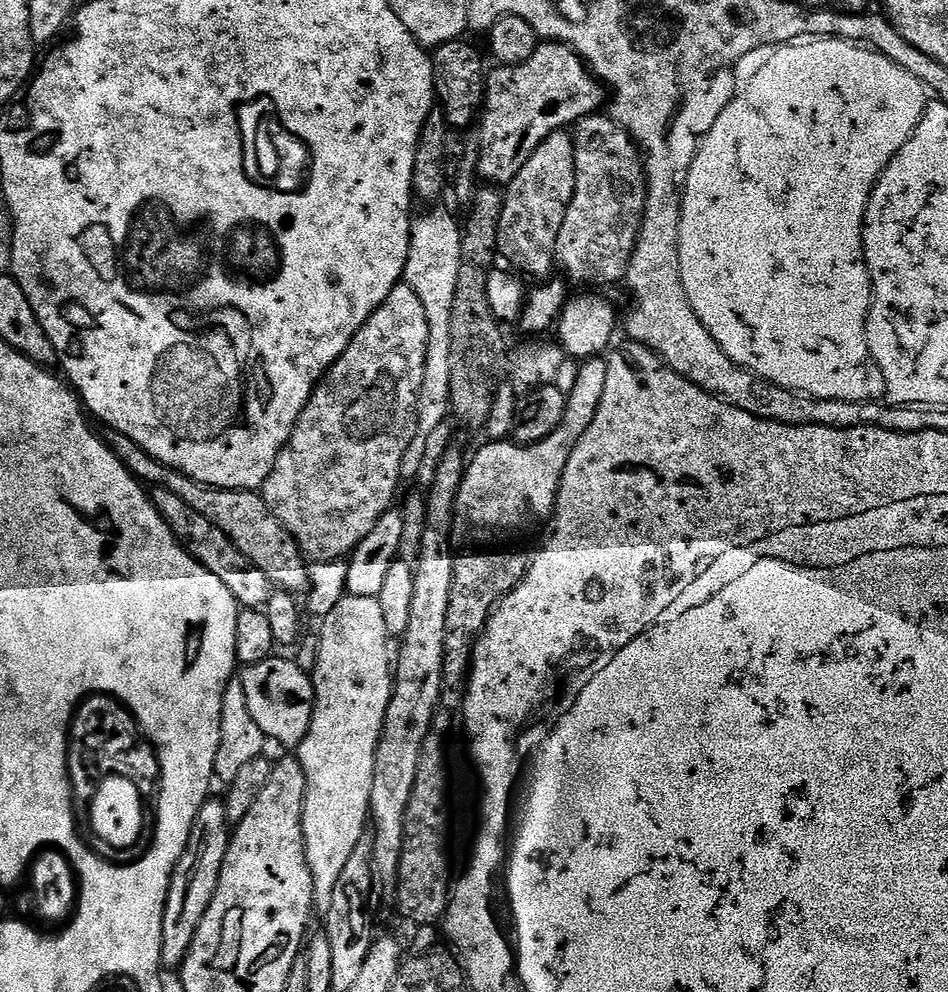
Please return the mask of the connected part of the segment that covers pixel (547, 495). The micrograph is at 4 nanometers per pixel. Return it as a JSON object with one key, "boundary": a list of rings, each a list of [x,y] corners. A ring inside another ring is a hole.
{"boundary":[[[589,358],[580,364],[578,382],[566,395],[568,405],[558,430],[537,444],[517,444],[505,440],[484,442],[467,461],[462,486],[456,499],[454,528],[470,539],[479,536],[508,536],[511,532],[528,532],[539,524],[547,525],[556,510],[556,495],[560,493],[562,474],[574,446],[590,430],[602,393],[606,391],[607,359]]]}

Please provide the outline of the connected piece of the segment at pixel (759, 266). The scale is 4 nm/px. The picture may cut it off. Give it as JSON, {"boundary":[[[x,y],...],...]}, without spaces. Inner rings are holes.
{"boundary":[[[812,44],[812,48],[784,48],[784,52],[779,52],[776,59],[760,72],[760,76],[756,76],[756,80],[753,80],[752,84],[749,84],[748,90],[736,98],[731,107],[727,107],[726,110],[722,110],[722,114],[718,114],[714,126],[710,126],[710,130],[700,142],[700,149],[694,154],[688,181],[684,184],[684,201],[680,204],[680,273],[682,274],[682,286],[686,290],[686,298],[694,310],[694,314],[698,314],[702,326],[706,326],[706,330],[710,330],[714,342],[718,342],[718,346],[722,346],[722,350],[740,368],[744,368],[761,380],[769,380],[771,384],[776,384],[779,388],[785,388],[791,392],[803,392],[805,396],[812,396],[816,400],[876,402],[885,395],[882,370],[876,365],[870,354],[868,338],[865,335],[864,319],[872,308],[872,279],[868,273],[868,263],[864,260],[864,215],[866,206],[870,202],[870,194],[875,190],[881,174],[886,170],[886,166],[890,166],[890,162],[896,157],[898,150],[902,150],[905,140],[909,140],[914,134],[924,113],[925,103],[924,84],[918,82],[918,78],[914,78],[914,74],[906,74],[906,70],[902,70],[902,66],[890,62],[890,58],[881,59],[876,53],[859,52],[848,44]]]}

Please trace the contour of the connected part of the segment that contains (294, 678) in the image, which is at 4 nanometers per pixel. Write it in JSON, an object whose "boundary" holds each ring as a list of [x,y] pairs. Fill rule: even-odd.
{"boundary":[[[273,654],[262,662],[245,667],[239,673],[238,679],[242,682],[242,690],[246,690],[246,706],[250,706],[250,715],[254,718],[254,722],[258,722],[258,730],[262,730],[262,734],[271,743],[273,740],[276,744],[285,744],[288,750],[299,749],[310,730],[310,722],[314,714],[316,695],[311,675],[300,668],[295,659],[287,660],[280,654]]]}

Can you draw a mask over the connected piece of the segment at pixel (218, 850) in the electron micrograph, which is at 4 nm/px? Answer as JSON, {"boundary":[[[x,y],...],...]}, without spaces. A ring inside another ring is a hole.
{"boundary":[[[209,798],[198,810],[198,818],[194,818],[194,826],[190,830],[190,842],[172,872],[172,881],[168,887],[166,910],[162,918],[162,958],[161,965],[165,969],[179,969],[183,964],[190,946],[194,942],[194,934],[198,934],[198,926],[202,918],[206,918],[206,910],[210,910],[210,902],[218,890],[218,878],[222,874],[222,862],[226,858],[230,825],[223,799]]]}

